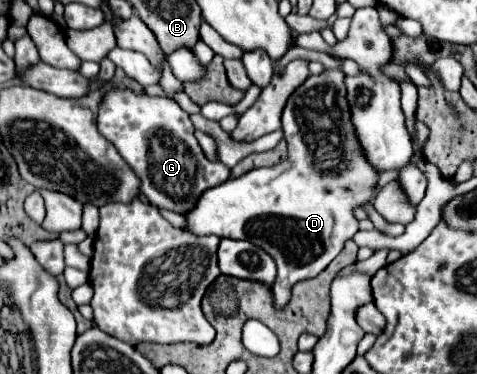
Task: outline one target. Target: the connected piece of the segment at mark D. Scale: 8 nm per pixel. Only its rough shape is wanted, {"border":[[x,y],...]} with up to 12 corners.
{"border":[[337,68],[283,110],[287,160],[207,190],[193,234],[245,238],[289,304],[375,196]]}

